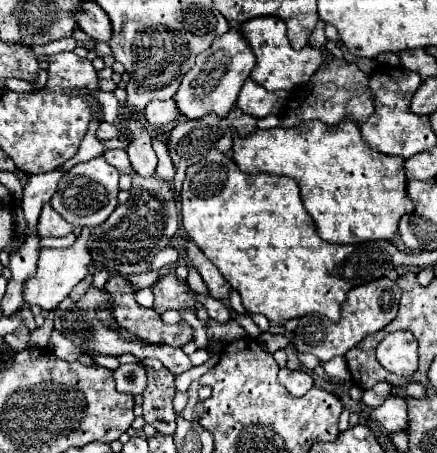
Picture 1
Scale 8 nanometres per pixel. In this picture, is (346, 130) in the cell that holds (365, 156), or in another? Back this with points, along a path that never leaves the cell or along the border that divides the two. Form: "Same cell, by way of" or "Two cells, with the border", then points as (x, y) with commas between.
Same cell, by way of (357, 142)

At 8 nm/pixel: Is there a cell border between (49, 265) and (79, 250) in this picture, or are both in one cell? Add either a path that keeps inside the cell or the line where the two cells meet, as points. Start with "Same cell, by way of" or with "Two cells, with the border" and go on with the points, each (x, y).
Same cell, by way of (66, 257)

